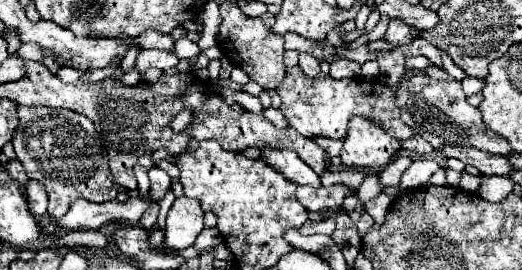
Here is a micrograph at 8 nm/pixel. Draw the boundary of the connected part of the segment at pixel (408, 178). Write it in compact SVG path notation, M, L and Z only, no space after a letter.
M416 159L402 175L402 187L412 189L418 185L426 185L428 179L440 169L440 165L434 159Z

